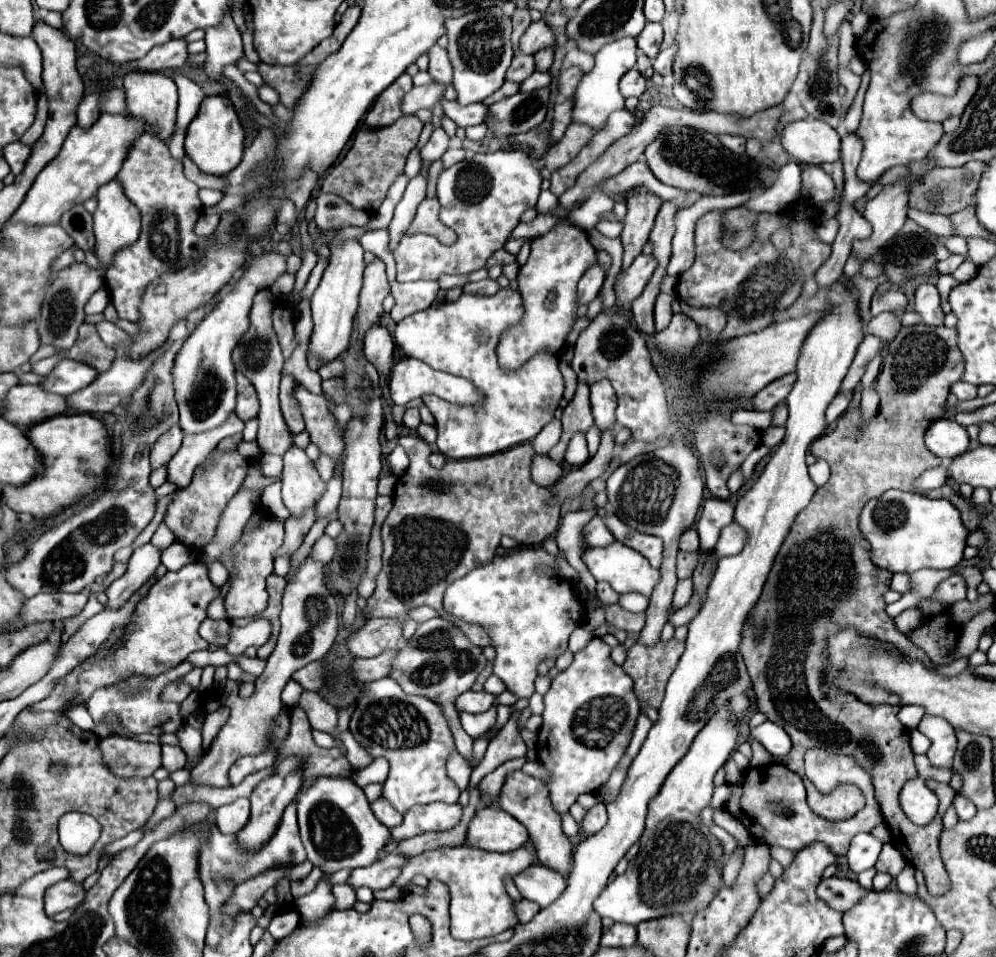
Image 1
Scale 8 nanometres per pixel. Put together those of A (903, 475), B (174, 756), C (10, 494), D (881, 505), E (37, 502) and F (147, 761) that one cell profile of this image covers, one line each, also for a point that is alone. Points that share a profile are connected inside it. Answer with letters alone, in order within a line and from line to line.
A
B
C E
D
F

